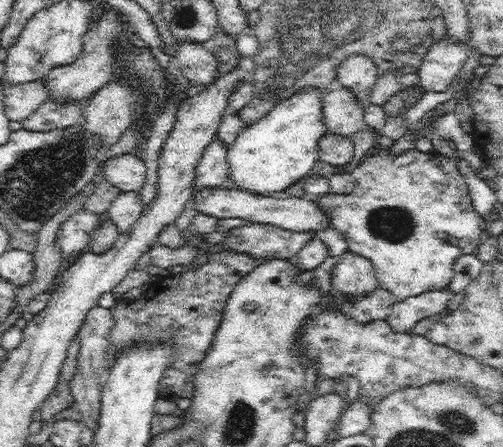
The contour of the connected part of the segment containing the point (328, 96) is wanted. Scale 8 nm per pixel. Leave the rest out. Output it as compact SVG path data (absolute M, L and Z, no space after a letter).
M346 87L325 93L322 106L322 122L329 132L351 136L366 125L363 120L365 106Z

